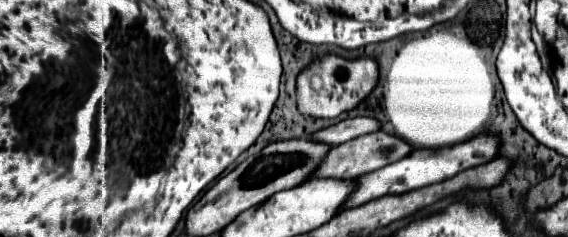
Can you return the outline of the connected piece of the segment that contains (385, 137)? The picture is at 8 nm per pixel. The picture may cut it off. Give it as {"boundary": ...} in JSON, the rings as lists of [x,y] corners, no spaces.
{"boundary":[[[378,131],[378,133],[370,133],[370,135],[362,135],[358,139],[352,139],[348,143],[336,145],[330,149],[330,153],[324,157],[320,169],[314,173],[314,177],[338,177],[338,179],[354,179],[360,175],[366,175],[370,171],[376,171],[380,167],[386,167],[394,161],[404,159],[406,155],[410,155],[410,151],[414,151],[404,139],[398,139],[396,135]]]}

